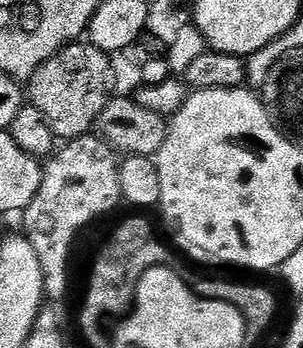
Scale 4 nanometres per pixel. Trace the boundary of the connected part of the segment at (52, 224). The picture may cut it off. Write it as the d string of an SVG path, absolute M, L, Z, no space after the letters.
M99 135L73 137L65 147L57 148L51 157L47 158L40 175L38 195L22 211L24 217L23 236L27 237L34 251L38 251L38 263L42 263L44 276L44 291L49 302L60 301L68 293L68 264L72 261L72 248L80 237L80 232L87 225L95 223L99 217L115 211L122 205L120 196L120 163L121 158L115 149Z

